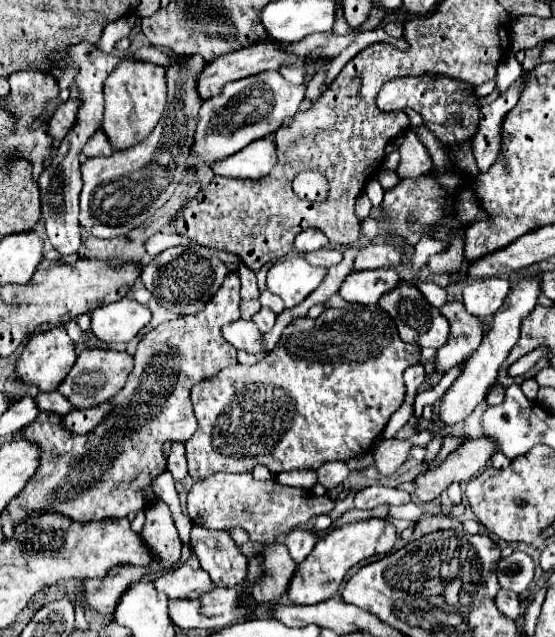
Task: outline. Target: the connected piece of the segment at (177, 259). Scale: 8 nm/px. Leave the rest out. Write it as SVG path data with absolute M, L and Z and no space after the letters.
M199 244L167 248L161 254L153 256L149 262L139 262L139 266L139 278L145 284L145 288L157 298L161 306L181 316L201 312L205 304L211 300L211 296L219 290L223 278L229 272L225 262L221 262L213 250L203 248Z

